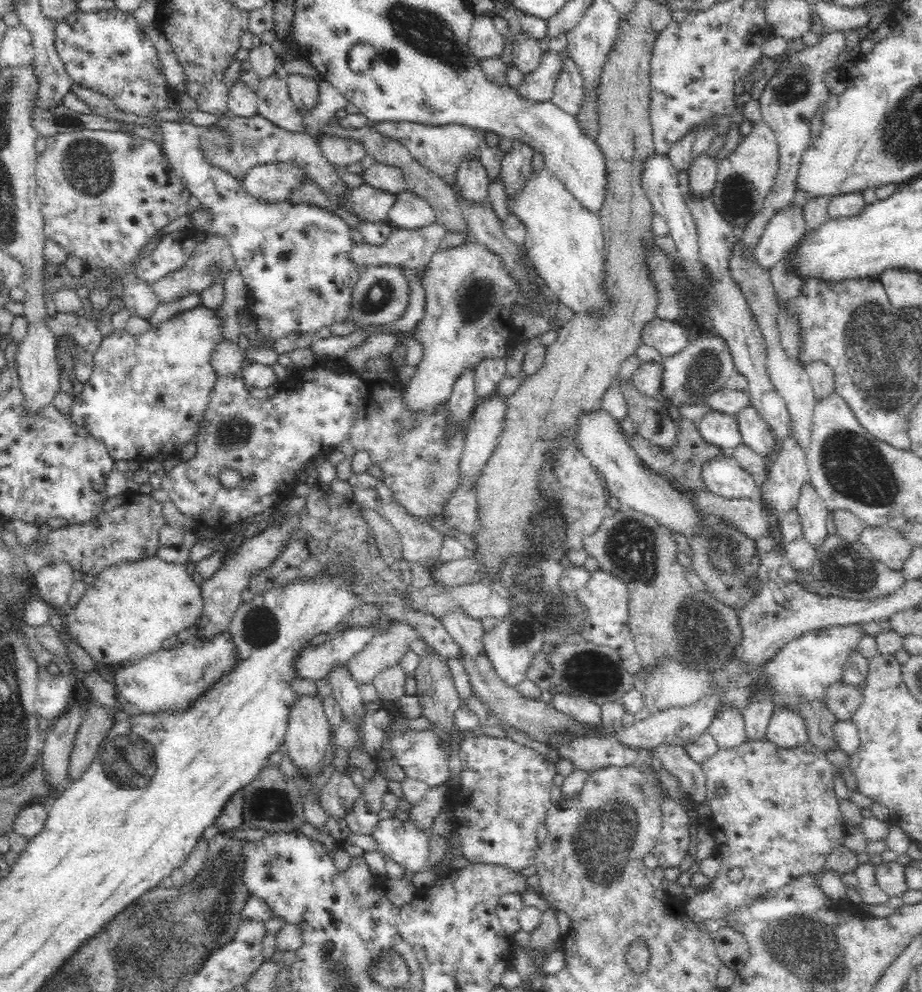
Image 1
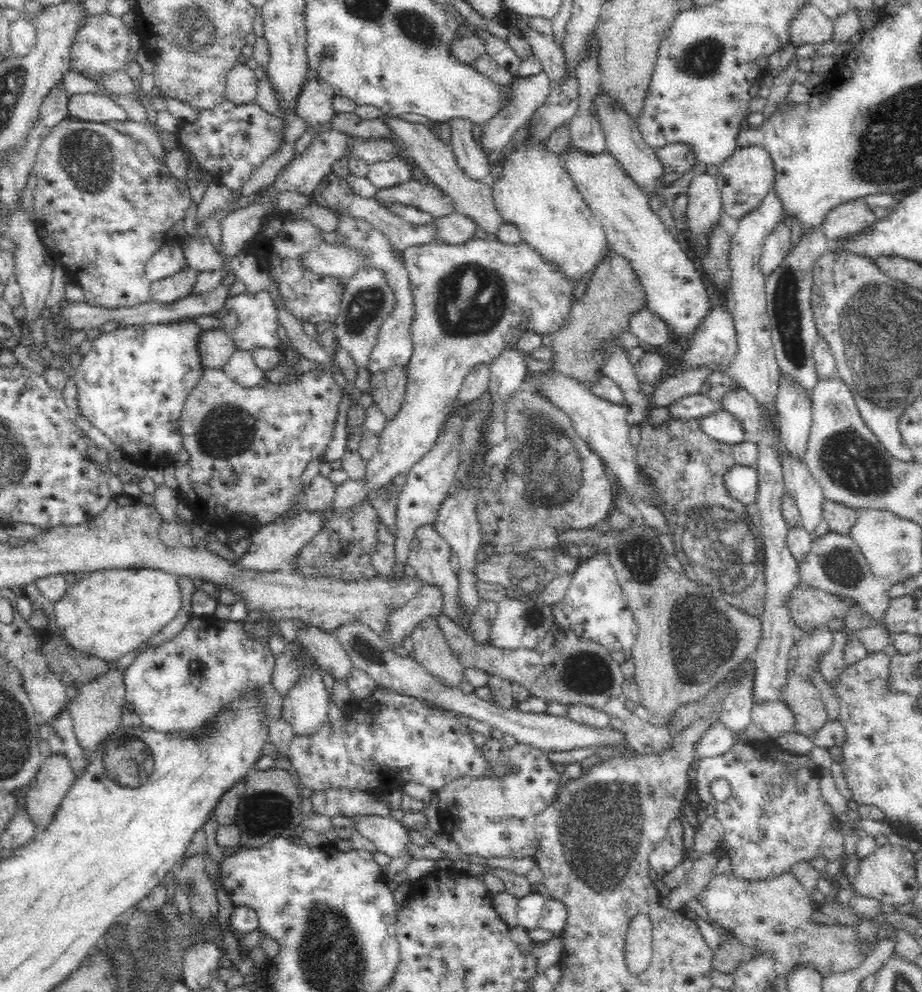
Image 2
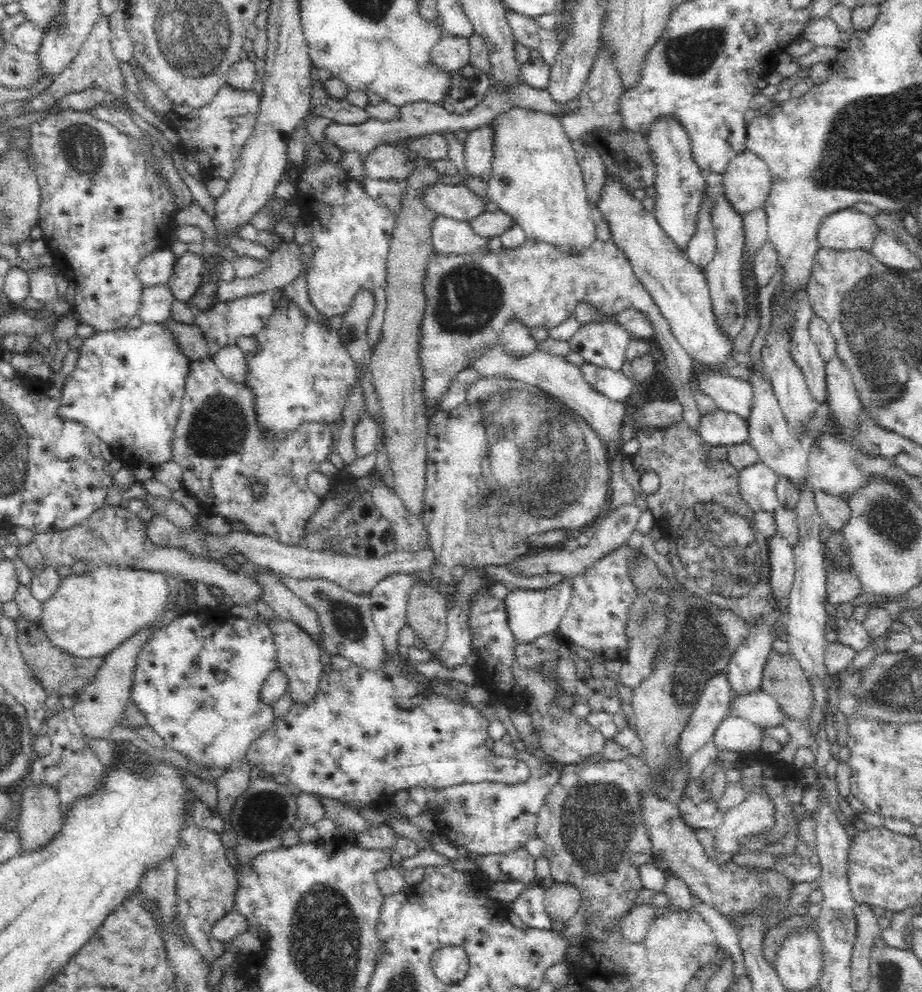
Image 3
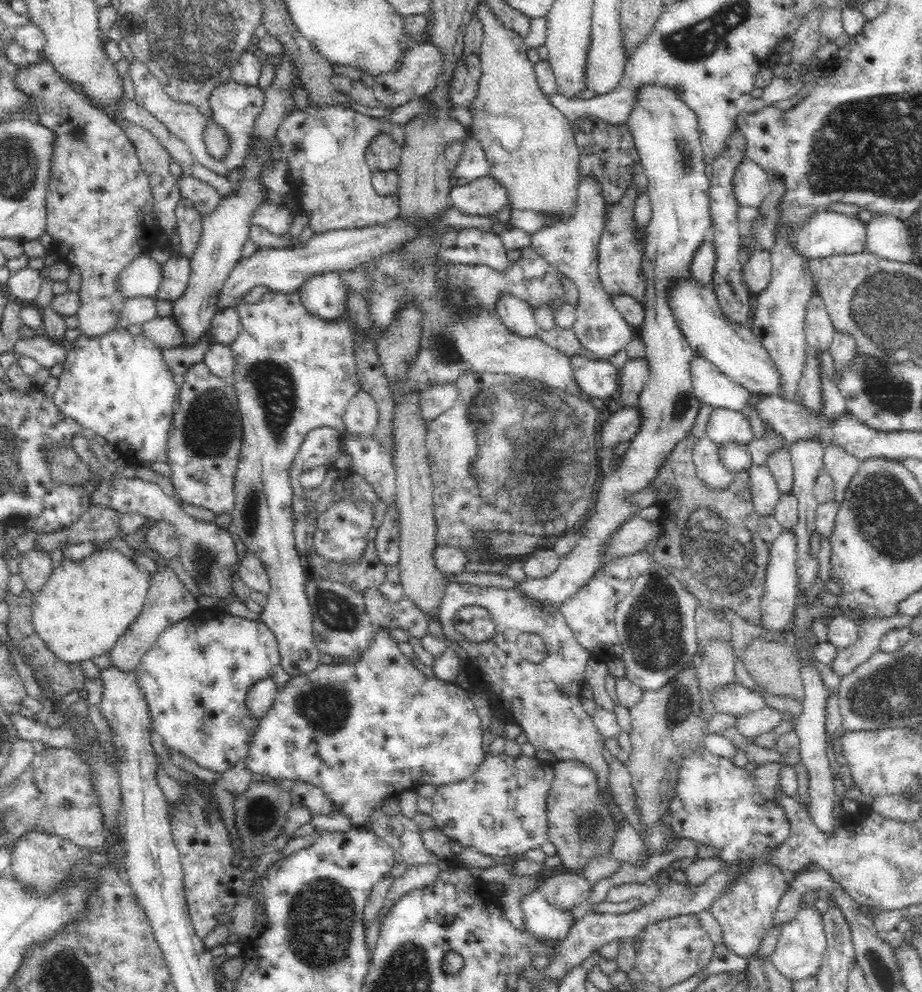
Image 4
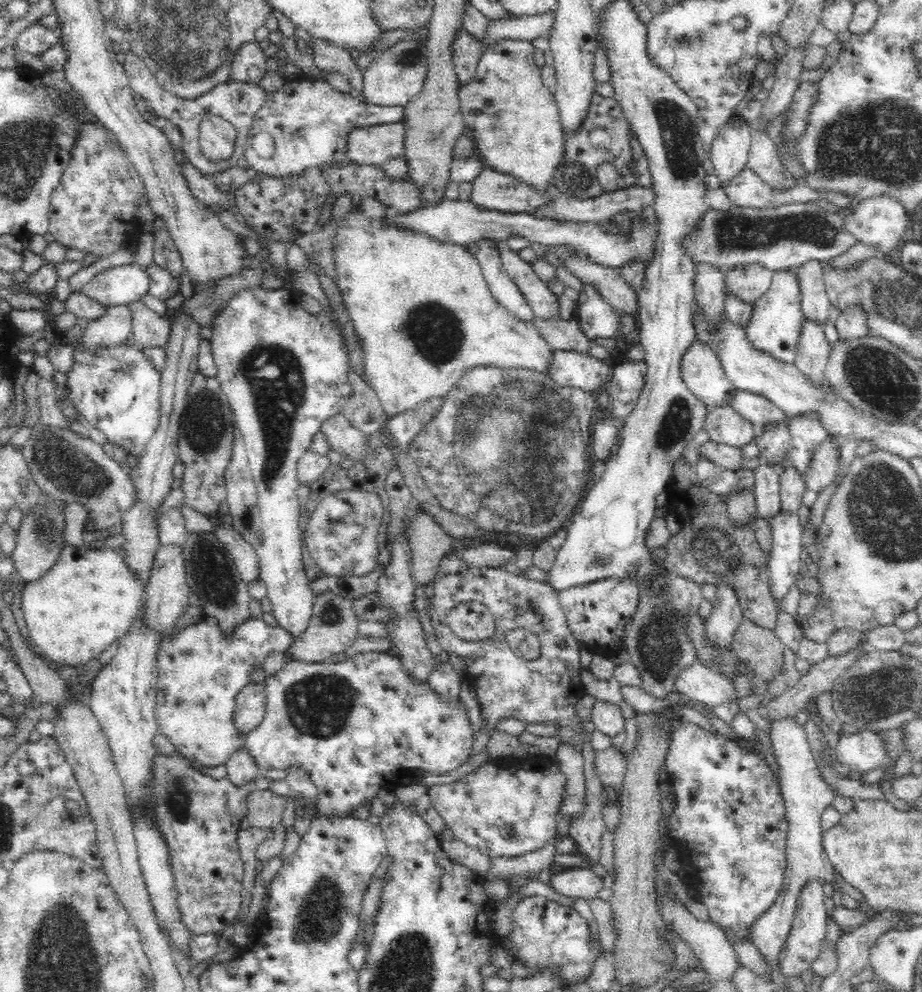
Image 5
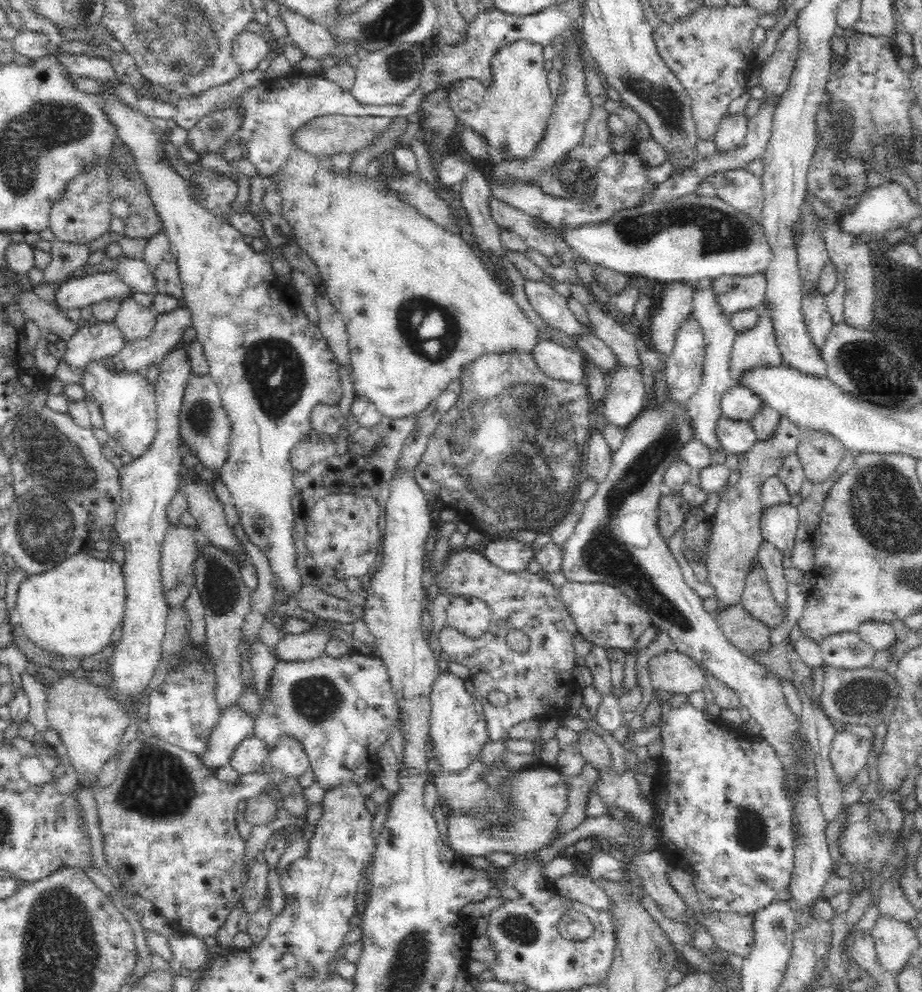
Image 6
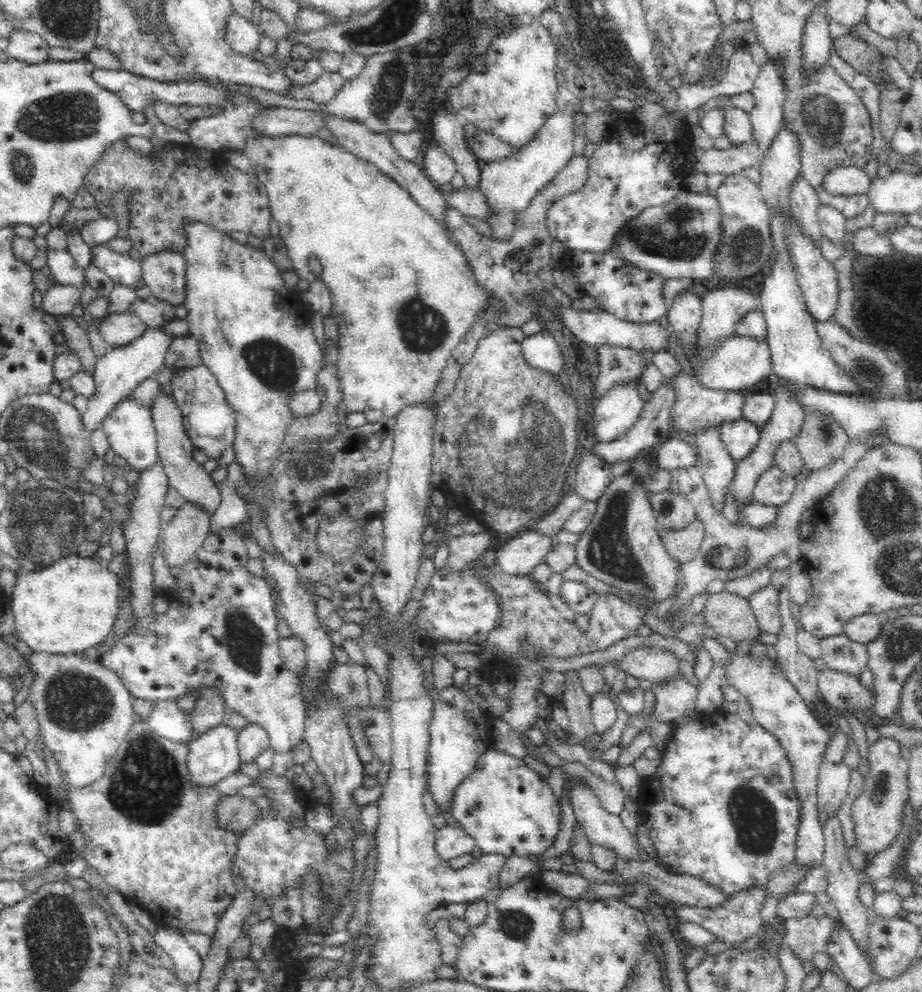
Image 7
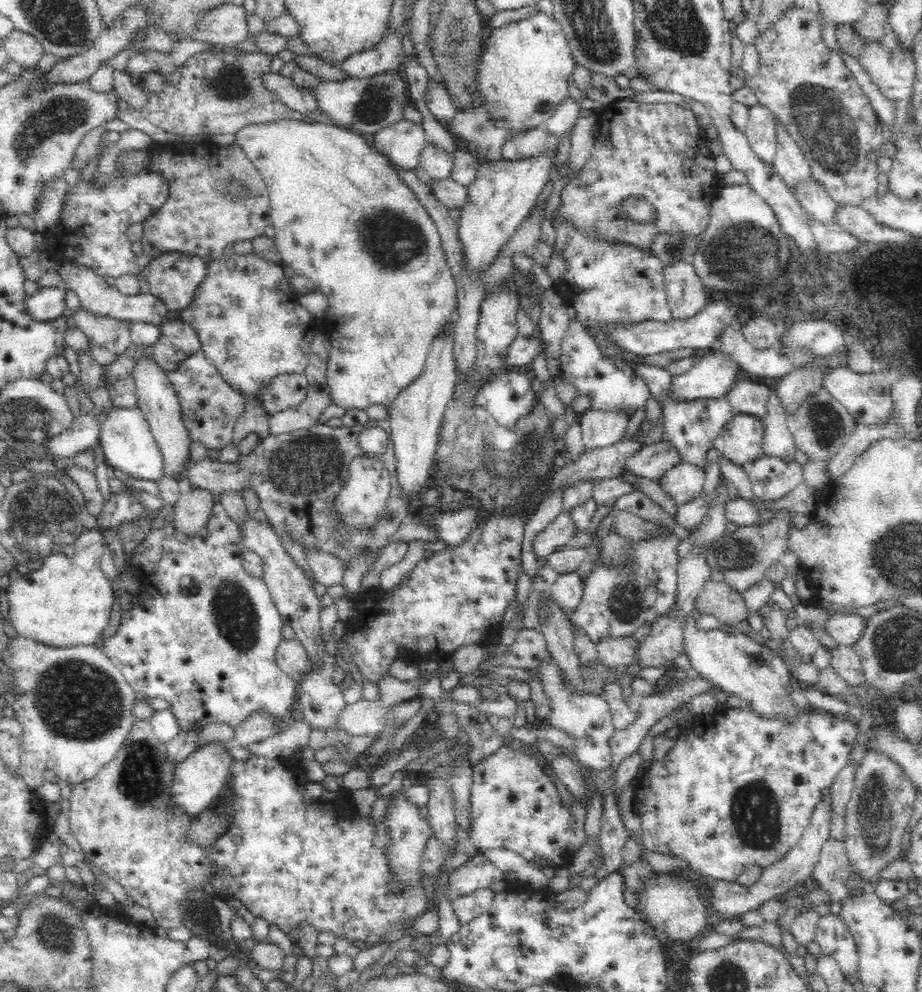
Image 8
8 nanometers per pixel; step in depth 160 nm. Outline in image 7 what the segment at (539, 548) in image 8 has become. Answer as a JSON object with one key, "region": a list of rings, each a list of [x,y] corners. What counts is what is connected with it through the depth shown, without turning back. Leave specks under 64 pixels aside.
{"region":[[[523,530],[499,549],[496,561],[504,574],[524,576],[537,564],[545,563],[552,548],[551,536],[540,531]]]}

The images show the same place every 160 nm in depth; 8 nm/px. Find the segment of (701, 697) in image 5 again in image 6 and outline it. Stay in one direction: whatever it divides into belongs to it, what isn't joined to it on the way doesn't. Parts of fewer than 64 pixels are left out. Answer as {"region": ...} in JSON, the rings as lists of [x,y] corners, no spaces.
{"region":[[[676,648],[652,656],[648,662],[648,672],[655,690],[690,695],[708,685],[704,672],[692,657]]]}

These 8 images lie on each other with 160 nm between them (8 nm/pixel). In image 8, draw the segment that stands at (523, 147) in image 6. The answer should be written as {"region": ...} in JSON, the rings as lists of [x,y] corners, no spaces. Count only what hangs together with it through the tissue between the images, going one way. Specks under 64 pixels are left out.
{"region":[[[540,9],[526,18],[519,18],[496,27],[485,43],[481,76],[478,77],[480,91],[484,95],[484,106],[474,108],[474,110],[456,111],[455,115],[447,120],[446,129],[454,136],[464,137],[466,140],[480,145],[482,151],[486,152],[486,156],[496,161],[503,160],[503,141],[516,132],[541,127],[545,121],[552,119],[558,104],[562,104],[570,96],[568,84],[572,82],[574,68],[578,64],[564,34],[562,23],[556,17],[552,18],[552,16],[544,14]]]}

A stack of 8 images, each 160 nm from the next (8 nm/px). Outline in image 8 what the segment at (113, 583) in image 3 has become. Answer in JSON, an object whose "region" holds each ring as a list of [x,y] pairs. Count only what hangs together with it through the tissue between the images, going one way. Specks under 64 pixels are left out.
{"region":[[[75,544],[71,552],[60,552],[47,557],[41,567],[26,574],[13,576],[7,587],[9,598],[10,624],[18,635],[26,635],[48,646],[74,646],[76,644],[94,644],[100,638],[107,625],[114,604],[113,586],[100,569],[102,546],[78,548]]]}

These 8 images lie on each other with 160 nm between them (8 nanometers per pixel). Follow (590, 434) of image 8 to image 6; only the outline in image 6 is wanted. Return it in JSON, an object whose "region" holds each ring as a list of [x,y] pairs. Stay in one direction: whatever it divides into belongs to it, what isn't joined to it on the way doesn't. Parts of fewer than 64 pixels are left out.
{"region":[[[622,366],[620,370],[612,372],[607,378],[604,398],[600,404],[600,419],[604,418],[604,422],[614,424],[618,430],[628,430],[628,425],[634,423],[645,410],[646,394],[642,379],[642,373],[633,367]]]}

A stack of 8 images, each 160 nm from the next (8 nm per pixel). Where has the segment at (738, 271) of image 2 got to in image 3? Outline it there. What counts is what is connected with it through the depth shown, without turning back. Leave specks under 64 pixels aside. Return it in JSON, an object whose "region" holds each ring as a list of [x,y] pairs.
{"region":[[[752,370],[750,384],[754,388],[753,408],[746,423],[748,423],[750,440],[748,442],[758,453],[759,461],[763,462],[768,468],[772,469],[777,476],[784,475],[792,483],[801,483],[809,474],[809,446],[794,436],[787,419],[784,417],[773,390],[770,381],[762,375],[759,370]]]}

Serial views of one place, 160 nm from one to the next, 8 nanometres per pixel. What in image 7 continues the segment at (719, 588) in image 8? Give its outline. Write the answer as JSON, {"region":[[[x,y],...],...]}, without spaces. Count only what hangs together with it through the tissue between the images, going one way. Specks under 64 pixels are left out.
{"region":[[[726,589],[709,593],[701,610],[706,624],[735,642],[754,640],[762,634],[748,597],[734,594]]]}

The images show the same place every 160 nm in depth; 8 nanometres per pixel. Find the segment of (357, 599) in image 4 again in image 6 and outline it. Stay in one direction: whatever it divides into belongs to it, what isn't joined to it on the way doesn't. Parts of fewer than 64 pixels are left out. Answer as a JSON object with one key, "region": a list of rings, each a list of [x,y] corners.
{"region":[[[315,625],[312,630],[298,635],[281,635],[276,644],[278,658],[284,662],[309,661],[318,655],[325,654],[325,648],[336,638],[334,628],[326,625]]]}

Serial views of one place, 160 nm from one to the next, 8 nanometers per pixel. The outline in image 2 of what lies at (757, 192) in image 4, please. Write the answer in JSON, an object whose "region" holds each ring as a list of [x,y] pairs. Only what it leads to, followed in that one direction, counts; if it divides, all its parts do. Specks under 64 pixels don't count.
{"region":[[[759,146],[738,147],[715,174],[721,192],[722,211],[740,220],[762,204],[766,194],[773,190],[774,165],[770,155]]]}

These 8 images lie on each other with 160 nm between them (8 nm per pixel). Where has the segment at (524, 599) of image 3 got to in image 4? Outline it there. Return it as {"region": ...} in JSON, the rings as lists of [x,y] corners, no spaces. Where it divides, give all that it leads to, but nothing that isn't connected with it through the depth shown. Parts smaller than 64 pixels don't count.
{"region":[[[642,83],[633,94],[633,103],[627,112],[625,123],[633,136],[633,143],[639,154],[641,162],[648,178],[647,193],[651,200],[652,220],[647,228],[645,236],[645,247],[642,255],[642,271],[646,286],[644,286],[644,320],[640,326],[640,340],[646,348],[645,359],[649,364],[649,379],[643,386],[638,402],[638,417],[640,423],[625,453],[619,457],[617,465],[612,466],[608,473],[600,476],[600,486],[596,490],[592,510],[584,516],[584,520],[575,529],[577,538],[574,548],[559,559],[556,570],[542,578],[526,578],[518,589],[522,589],[526,595],[534,597],[536,601],[550,601],[554,605],[561,606],[570,595],[578,592],[582,586],[588,584],[598,572],[602,572],[613,554],[609,552],[609,545],[614,540],[614,534],[620,532],[620,528],[634,516],[640,514],[640,509],[636,502],[632,500],[636,494],[650,487],[656,482],[662,464],[669,458],[670,452],[676,448],[688,434],[691,434],[692,426],[697,422],[701,414],[700,400],[693,393],[693,384],[689,371],[691,358],[695,356],[693,348],[690,347],[689,340],[678,325],[677,316],[671,308],[671,299],[675,287],[682,285],[685,281],[691,280],[691,267],[694,261],[694,254],[698,252],[704,240],[709,237],[712,227],[712,212],[709,207],[710,177],[706,174],[706,162],[704,162],[704,151],[700,138],[698,117],[688,103],[678,95],[678,89],[674,86],[666,86],[662,83]]]}

